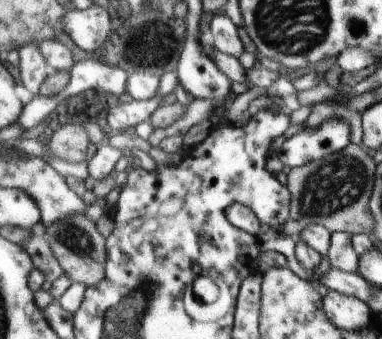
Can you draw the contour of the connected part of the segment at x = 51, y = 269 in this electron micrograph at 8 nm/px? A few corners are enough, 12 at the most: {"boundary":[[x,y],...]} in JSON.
{"boundary":[[43,222],[22,246],[54,283],[65,272],[46,238]]}

